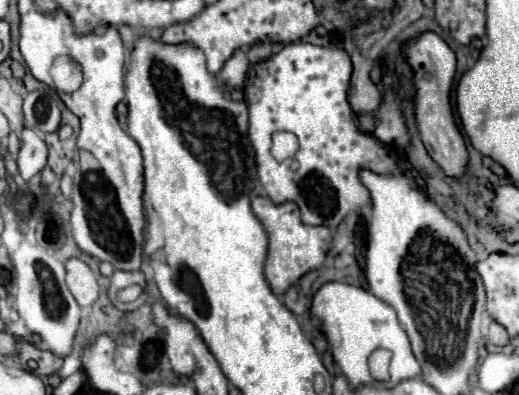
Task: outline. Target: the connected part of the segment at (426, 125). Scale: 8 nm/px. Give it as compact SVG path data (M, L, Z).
M433 32L419 36L417 40L409 42L407 46L407 60L415 70L415 118L419 124L421 140L429 152L429 156L441 166L441 170L453 178L463 180L469 168L469 152L465 140L455 124L453 110L451 110L451 84L455 76L455 54L453 50Z

